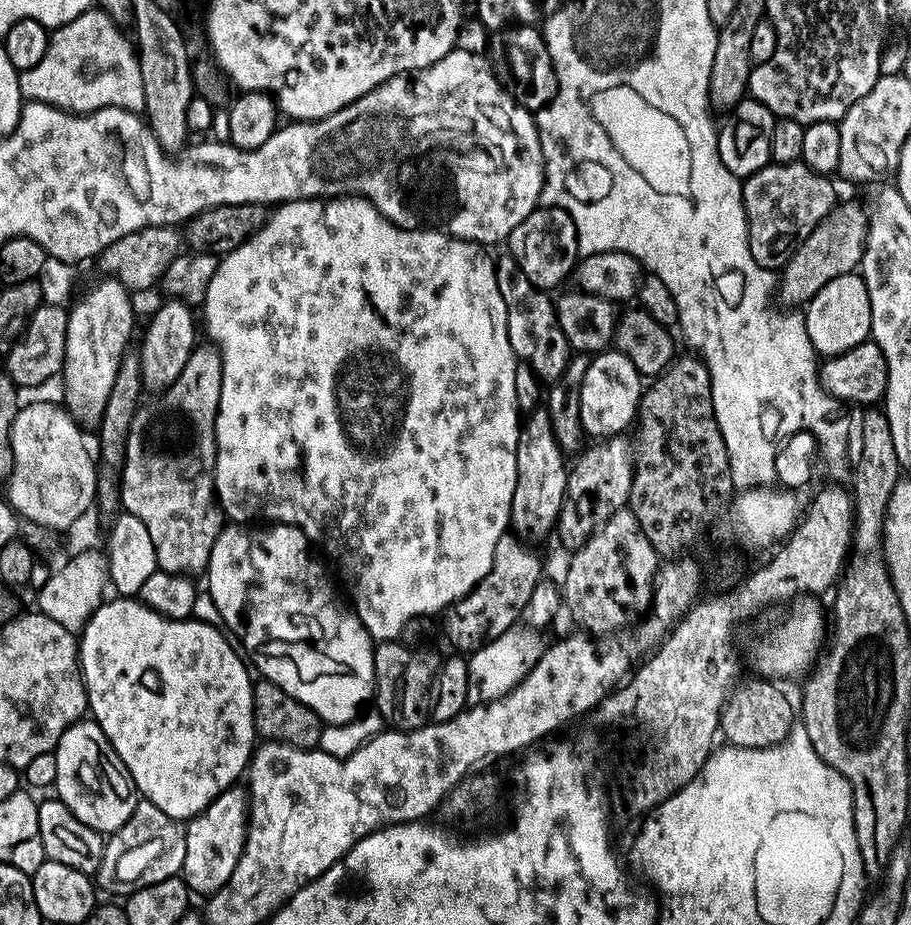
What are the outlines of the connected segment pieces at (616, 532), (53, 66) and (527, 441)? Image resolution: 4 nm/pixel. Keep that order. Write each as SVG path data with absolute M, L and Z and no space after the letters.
M630 510L614 513L571 556L572 561L564 572L562 596L567 607L568 604L572 607L572 616L583 631L589 634L612 634L608 632L627 626L628 616L639 617L651 609L658 554L638 524L638 518L634 518Z
M99 6L86 9L74 22L49 35L46 54L38 66L20 73L20 94L25 101L37 100L64 112L83 114L103 108L124 108L137 114L145 111L140 57L133 41L123 36L121 25Z
M537 410L531 413L523 421L518 442L518 478L514 486L511 523L517 537L544 536L555 529L564 505L570 471L569 465L564 465L564 459L566 453L554 438L547 411Z

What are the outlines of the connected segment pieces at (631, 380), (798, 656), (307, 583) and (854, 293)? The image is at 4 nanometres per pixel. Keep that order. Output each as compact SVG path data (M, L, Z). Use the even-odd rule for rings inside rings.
M615 350L595 353L588 361L580 387L580 417L587 435L607 438L627 433L637 423L640 398L645 391L645 381L626 354Z
M804 594L799 597L796 609L777 626L768 632L756 644L752 652L752 664L759 675L764 678L780 678L776 676L803 677L817 663L826 644L826 632L820 627L826 624L826 608L819 604L817 597Z
M293 524L225 526L214 542L214 550L210 550L206 569L208 596L217 614L224 619L223 627L242 648L244 643L243 651L251 667L257 673L260 671L263 679L274 682L274 686L282 686L282 690L286 690L290 698L298 698L302 706L310 706L325 725L349 724L361 715L363 704L376 695L376 650L366 626L345 601L345 605L340 601L327 570L312 557L312 551L308 535Z
M847 272L831 279L805 305L804 325L817 355L824 358L840 356L862 341L869 339L872 331L870 296L864 277L858 272Z

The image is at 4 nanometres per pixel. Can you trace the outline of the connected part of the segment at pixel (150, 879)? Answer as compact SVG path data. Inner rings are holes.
M143 798L137 799L134 814L116 832L107 837L100 869L94 874L99 891L113 892L121 898L127 897L137 888L145 888L154 882L162 882L171 876L180 876L186 858L185 825L179 820L162 814Z

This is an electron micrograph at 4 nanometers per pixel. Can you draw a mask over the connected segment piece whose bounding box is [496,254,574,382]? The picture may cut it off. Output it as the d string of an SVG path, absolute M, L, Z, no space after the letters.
M504 254L504 257L496 260L496 277L508 307L506 322L510 330L510 346L517 361L528 363L541 381L559 381L574 355L574 349L558 322L553 297L545 289L536 288L534 282L526 278L511 254Z

